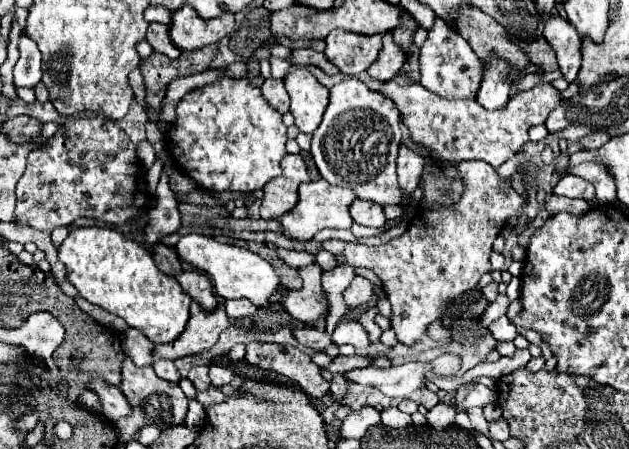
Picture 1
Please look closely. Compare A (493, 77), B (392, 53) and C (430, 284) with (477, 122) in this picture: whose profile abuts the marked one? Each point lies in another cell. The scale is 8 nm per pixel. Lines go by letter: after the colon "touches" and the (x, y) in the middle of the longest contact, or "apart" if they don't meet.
A: touches (490, 110)
B: touches (391, 79)
C: touches (477, 160)

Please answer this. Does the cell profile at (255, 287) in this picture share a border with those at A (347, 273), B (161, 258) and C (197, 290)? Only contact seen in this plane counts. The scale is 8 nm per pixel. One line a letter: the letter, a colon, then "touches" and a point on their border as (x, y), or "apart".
A: apart
B: touches (178, 257)
C: touches (207, 276)

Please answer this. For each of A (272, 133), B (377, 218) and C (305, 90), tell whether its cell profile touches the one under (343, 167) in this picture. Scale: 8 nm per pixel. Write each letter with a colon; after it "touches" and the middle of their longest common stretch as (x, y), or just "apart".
A: apart
B: touches (370, 201)
C: touches (324, 112)

